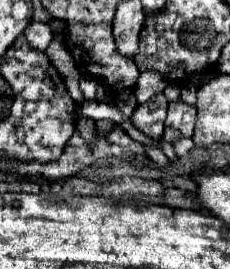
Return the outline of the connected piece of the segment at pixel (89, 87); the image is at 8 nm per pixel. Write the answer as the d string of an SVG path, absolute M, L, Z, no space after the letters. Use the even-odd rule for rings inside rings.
M82 77L79 81L79 87L86 100L96 99L96 86L97 81L93 78Z

